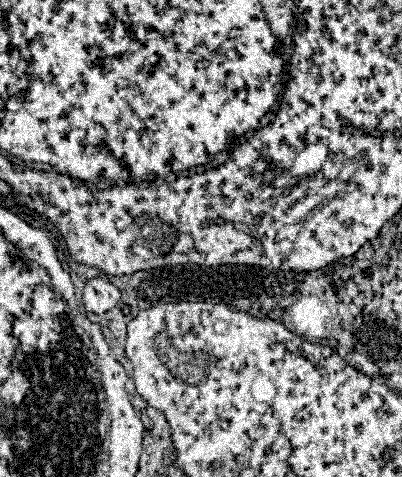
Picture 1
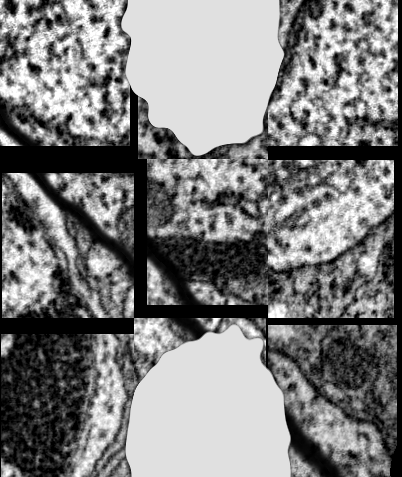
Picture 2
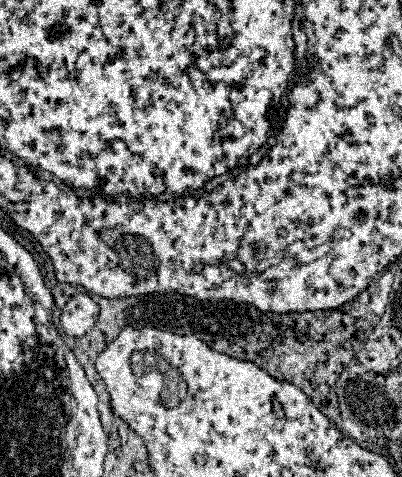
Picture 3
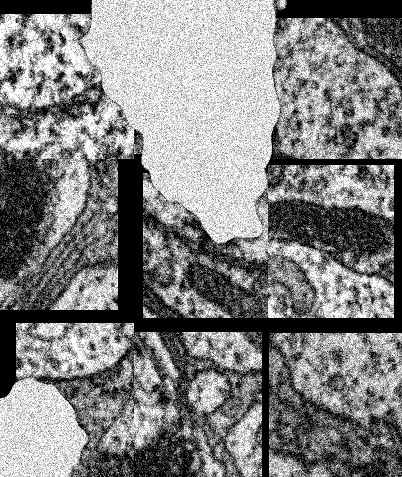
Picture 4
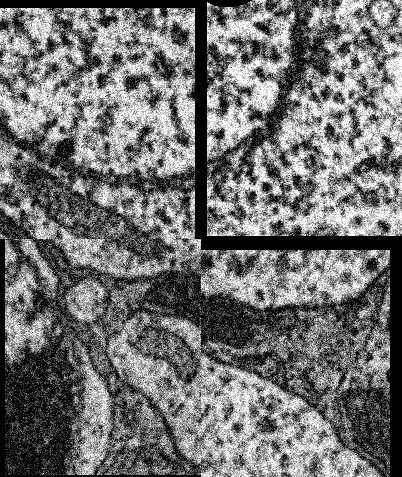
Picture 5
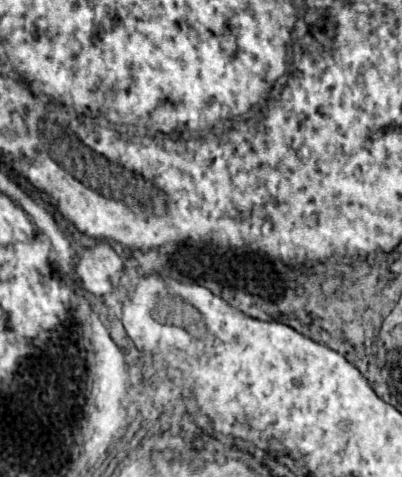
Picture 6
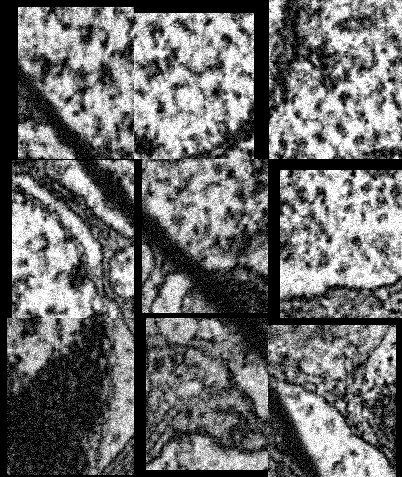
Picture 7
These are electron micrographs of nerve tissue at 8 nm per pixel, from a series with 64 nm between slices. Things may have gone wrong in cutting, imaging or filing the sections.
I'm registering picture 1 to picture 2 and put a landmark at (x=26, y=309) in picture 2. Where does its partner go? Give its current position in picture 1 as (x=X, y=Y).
(x=30, y=350)

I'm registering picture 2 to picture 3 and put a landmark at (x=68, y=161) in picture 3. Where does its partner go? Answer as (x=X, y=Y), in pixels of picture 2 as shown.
(x=62, y=100)

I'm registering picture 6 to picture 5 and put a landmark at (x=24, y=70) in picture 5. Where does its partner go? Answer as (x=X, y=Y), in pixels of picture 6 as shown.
(x=48, y=33)

